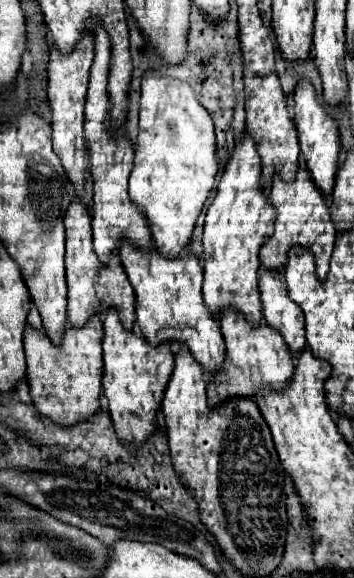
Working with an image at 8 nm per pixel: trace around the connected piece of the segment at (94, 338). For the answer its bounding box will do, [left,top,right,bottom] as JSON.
[24,316,102,426]

